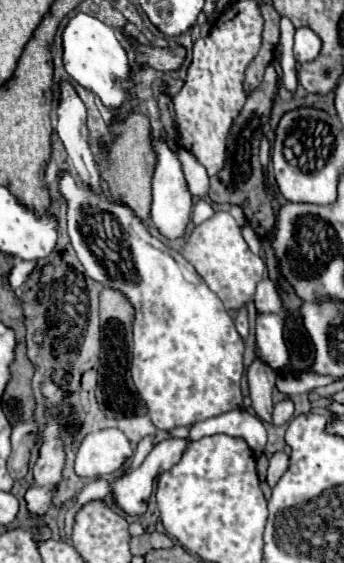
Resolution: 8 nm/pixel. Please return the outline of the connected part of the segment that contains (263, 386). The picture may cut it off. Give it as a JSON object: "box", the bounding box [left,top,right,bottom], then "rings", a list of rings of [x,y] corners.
{"box":[246,356,278,422],"rings":[[[260,356],[254,358],[254,362],[248,366],[248,372],[246,372],[252,408],[266,422],[272,420],[272,408],[274,408],[272,390],[274,390],[276,376],[278,376],[278,372],[272,370]]]}

